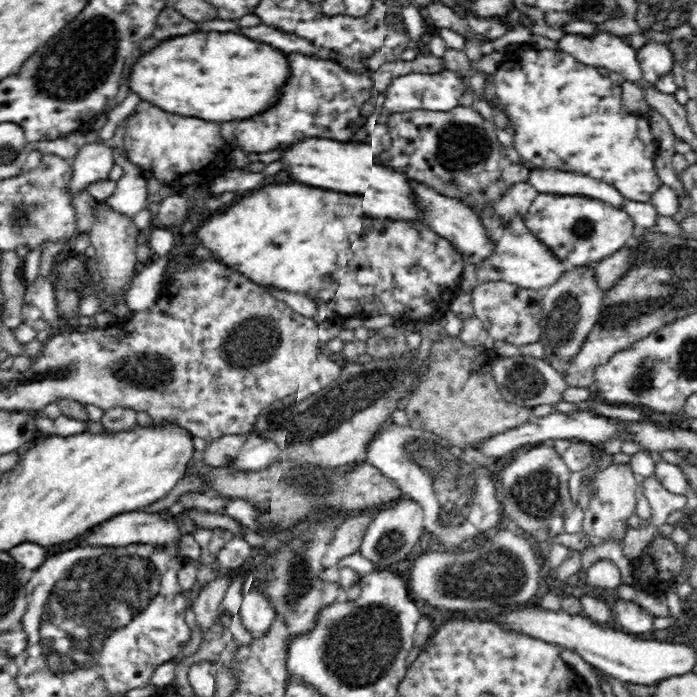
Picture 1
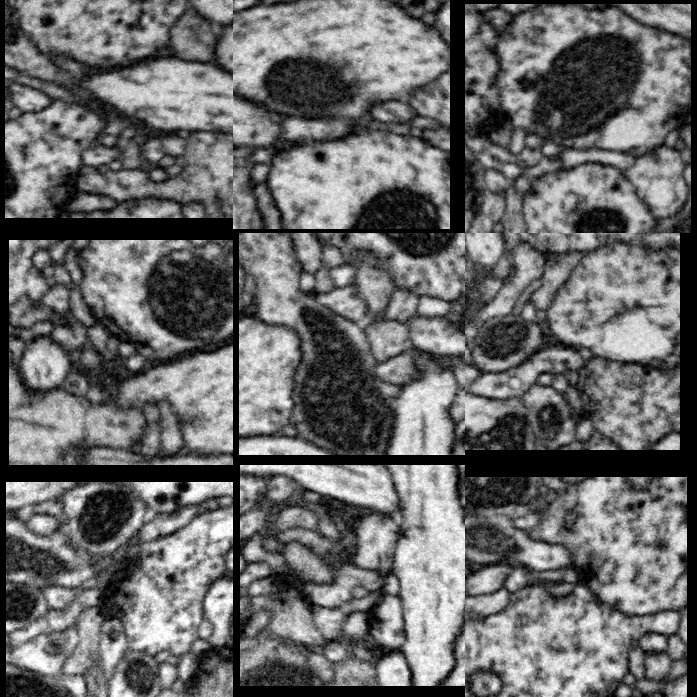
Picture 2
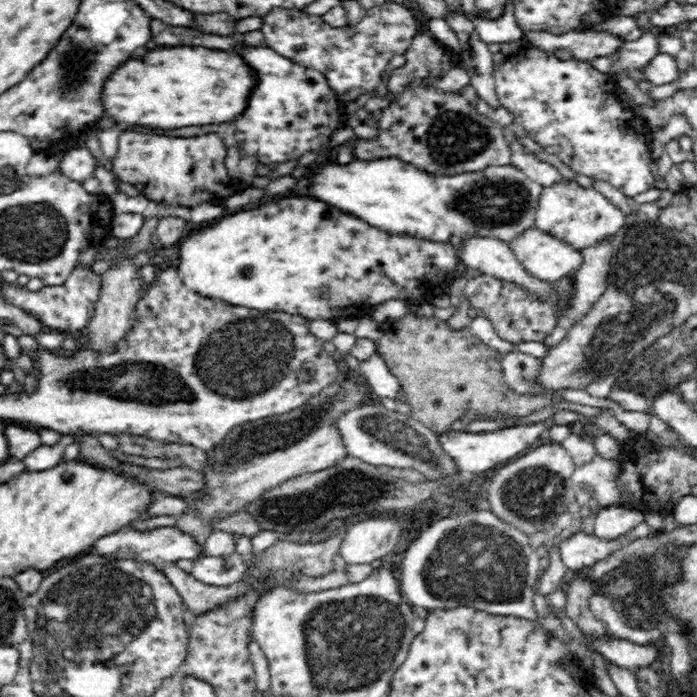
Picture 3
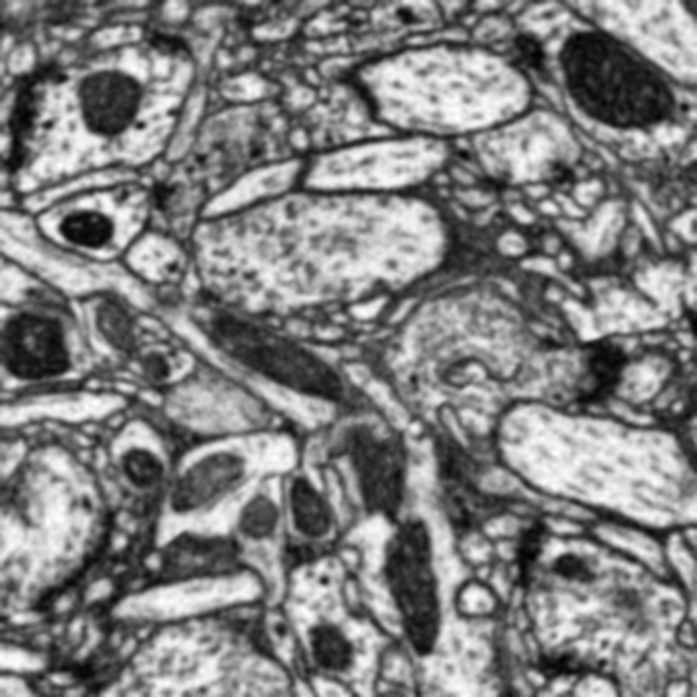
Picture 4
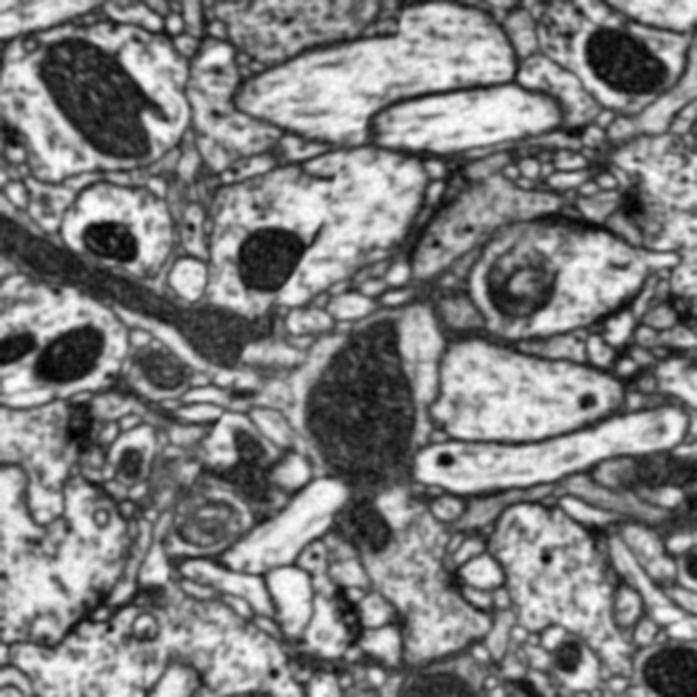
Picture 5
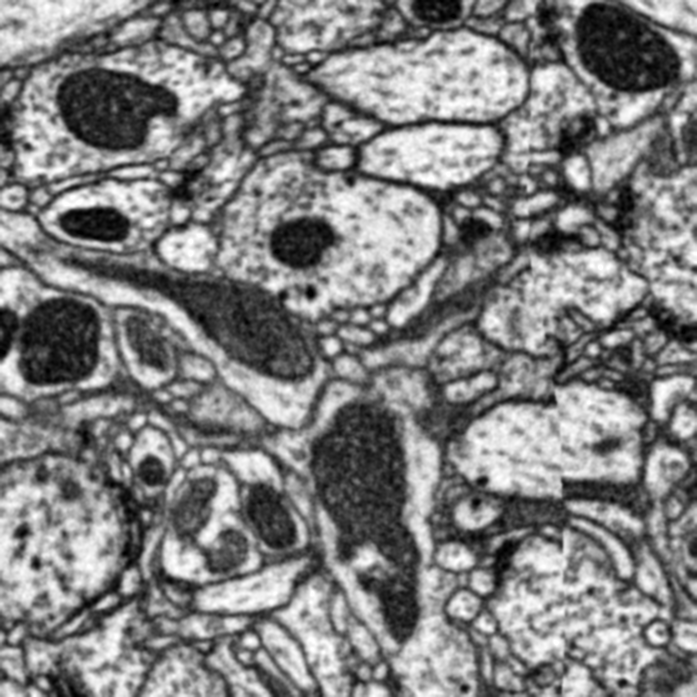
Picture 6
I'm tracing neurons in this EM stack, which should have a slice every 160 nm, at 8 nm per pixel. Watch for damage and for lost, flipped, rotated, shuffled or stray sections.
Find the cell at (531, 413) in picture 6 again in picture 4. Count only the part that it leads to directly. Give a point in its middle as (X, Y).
(640, 474)

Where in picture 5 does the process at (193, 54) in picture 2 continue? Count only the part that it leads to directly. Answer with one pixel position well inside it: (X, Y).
(520, 26)

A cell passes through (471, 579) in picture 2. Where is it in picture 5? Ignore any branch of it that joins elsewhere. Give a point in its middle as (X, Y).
(207, 571)

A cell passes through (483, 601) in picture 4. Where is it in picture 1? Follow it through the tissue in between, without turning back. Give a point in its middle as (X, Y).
(255, 610)

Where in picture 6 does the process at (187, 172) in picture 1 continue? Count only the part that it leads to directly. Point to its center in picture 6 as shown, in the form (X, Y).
(553, 105)

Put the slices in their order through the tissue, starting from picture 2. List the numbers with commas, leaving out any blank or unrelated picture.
2, 5, 6, 4, 1, 3

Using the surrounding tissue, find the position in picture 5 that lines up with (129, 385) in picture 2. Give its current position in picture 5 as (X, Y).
(587, 363)

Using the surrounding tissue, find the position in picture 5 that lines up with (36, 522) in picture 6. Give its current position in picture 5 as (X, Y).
(19, 533)

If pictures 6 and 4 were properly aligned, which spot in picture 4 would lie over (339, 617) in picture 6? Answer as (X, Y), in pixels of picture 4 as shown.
(353, 607)

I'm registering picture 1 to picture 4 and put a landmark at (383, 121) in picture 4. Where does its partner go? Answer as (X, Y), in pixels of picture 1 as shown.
(301, 106)

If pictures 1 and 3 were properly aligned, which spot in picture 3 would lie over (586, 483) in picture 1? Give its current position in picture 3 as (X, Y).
(588, 474)

